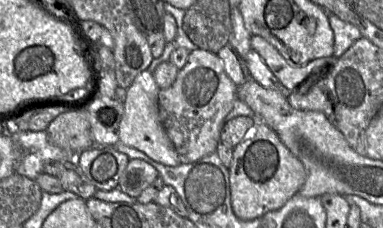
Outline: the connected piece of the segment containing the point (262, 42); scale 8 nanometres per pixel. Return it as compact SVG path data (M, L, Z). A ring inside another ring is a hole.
M252 35L251 47L260 54L269 69L290 92L296 90L309 77L325 72L337 59L333 56L317 58L307 64L296 65L283 57L267 40L257 35Z

